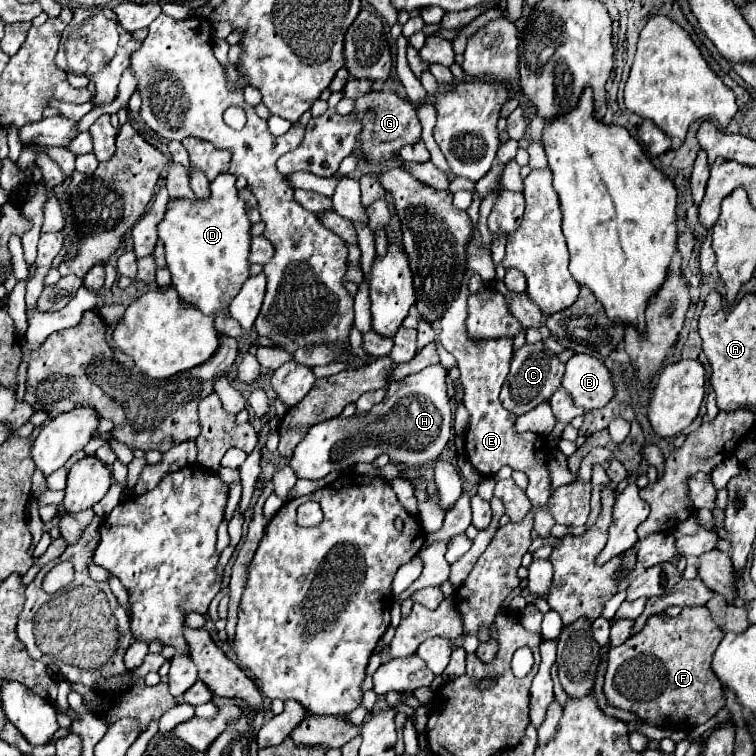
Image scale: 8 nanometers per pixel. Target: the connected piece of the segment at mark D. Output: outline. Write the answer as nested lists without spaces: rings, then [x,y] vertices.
[[[224,173],[210,183],[212,197],[208,201],[170,201],[168,213],[158,225],[158,235],[166,247],[166,263],[172,273],[172,287],[186,303],[198,307],[204,315],[214,313],[218,333],[236,339],[240,337],[242,327],[232,317],[224,317],[220,309],[230,305],[234,295],[238,295],[244,281],[250,277],[248,251],[252,237],[248,233],[250,221],[246,207],[238,199],[234,183],[236,177]]]

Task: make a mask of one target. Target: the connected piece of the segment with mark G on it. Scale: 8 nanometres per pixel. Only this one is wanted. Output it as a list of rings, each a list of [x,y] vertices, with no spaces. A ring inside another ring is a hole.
[[[372,91],[372,93],[368,93],[368,97],[356,99],[354,115],[360,117],[360,121],[364,125],[364,129],[360,133],[360,143],[372,165],[382,165],[400,147],[414,145],[420,141],[422,125],[416,117],[416,109],[406,99],[400,99],[392,91]]]

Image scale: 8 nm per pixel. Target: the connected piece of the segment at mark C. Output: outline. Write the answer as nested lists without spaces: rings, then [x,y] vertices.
[[[542,341],[532,343],[532,345],[526,343],[514,355],[510,375],[506,377],[500,391],[500,403],[504,409],[512,413],[518,413],[518,415],[528,413],[530,409],[534,409],[536,405],[552,397],[552,393],[560,387],[562,375],[564,375],[564,363],[558,359],[556,353],[552,353]]]

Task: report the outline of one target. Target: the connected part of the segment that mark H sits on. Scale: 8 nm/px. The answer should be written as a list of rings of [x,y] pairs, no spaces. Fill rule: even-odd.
[[[428,365],[426,369],[404,377],[402,381],[392,381],[388,385],[388,393],[382,403],[374,405],[366,415],[354,415],[350,419],[332,419],[324,421],[320,425],[314,425],[306,437],[298,443],[294,449],[294,455],[290,459],[290,467],[294,469],[298,479],[322,479],[330,471],[342,471],[348,465],[356,463],[372,463],[380,453],[388,453],[392,461],[402,463],[406,467],[418,467],[422,463],[434,461],[440,451],[450,441],[450,429],[452,429],[452,409],[446,395],[446,375],[448,371],[442,365]]]

